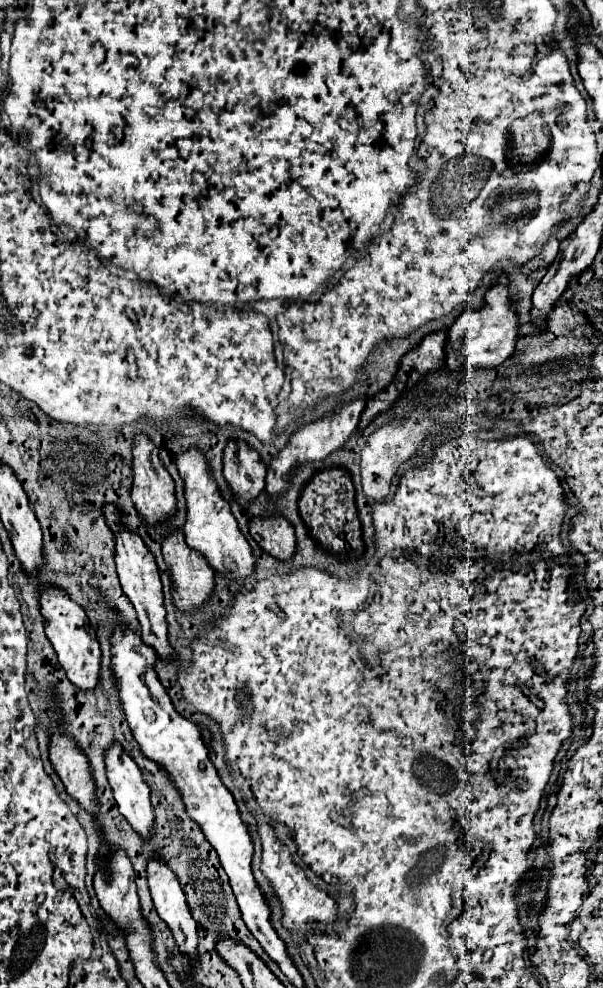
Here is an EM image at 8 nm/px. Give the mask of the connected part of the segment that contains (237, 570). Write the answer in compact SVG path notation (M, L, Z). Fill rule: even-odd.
M193 446L193 448L177 454L177 470L185 484L187 522L183 526L183 534L185 534L187 544L191 548L199 550L201 554L205 554L205 558L209 560L209 564L215 572L233 574L233 578L243 578L243 576L253 574L255 558L253 558L251 546L245 540L245 536L241 534L229 502L221 496L203 452Z

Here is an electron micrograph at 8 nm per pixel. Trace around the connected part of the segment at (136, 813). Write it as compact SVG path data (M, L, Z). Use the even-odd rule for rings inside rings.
M113 742L109 752L105 752L105 766L119 812L143 838L149 838L149 830L153 826L153 808L149 788L143 782L139 766L133 762L133 758L129 758L119 742Z

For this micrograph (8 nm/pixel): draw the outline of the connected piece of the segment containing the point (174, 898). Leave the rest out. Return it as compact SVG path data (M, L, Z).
M151 856L147 862L147 882L149 882L149 890L153 896L153 904L157 908L157 914L161 916L161 920L167 922L167 926L171 928L177 948L191 958L191 962L195 964L197 960L197 924L189 912L187 900L185 900L185 892L177 880L177 876L173 874L173 870L169 870L169 866L165 866L165 860L161 856Z

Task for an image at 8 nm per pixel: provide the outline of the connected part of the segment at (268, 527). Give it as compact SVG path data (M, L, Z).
M257 516L249 524L249 534L267 554L279 560L289 560L295 554L295 530L285 516Z

